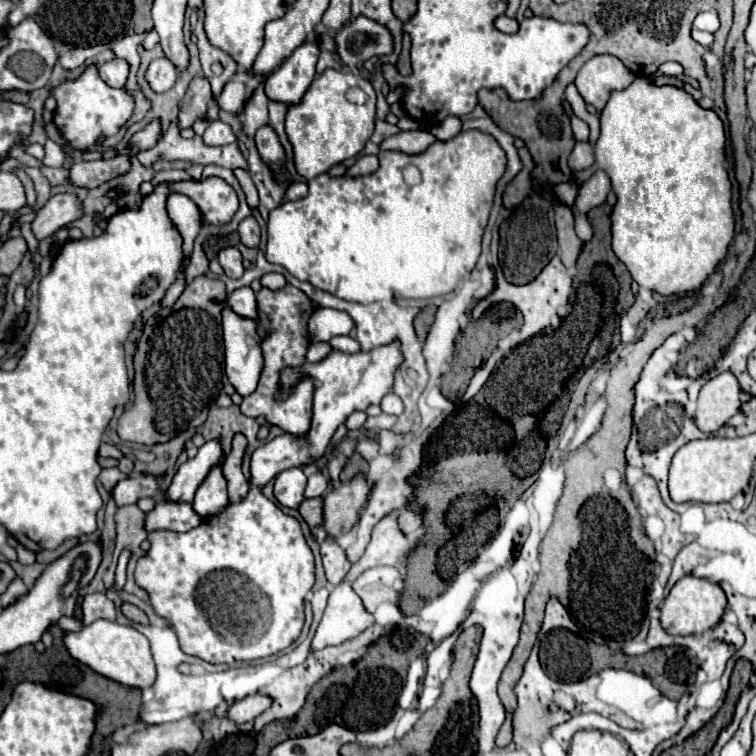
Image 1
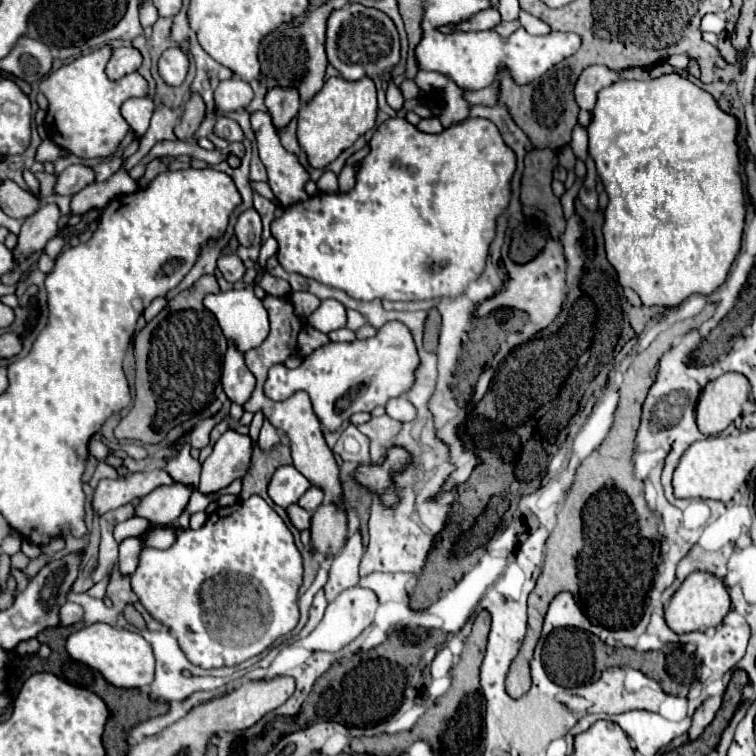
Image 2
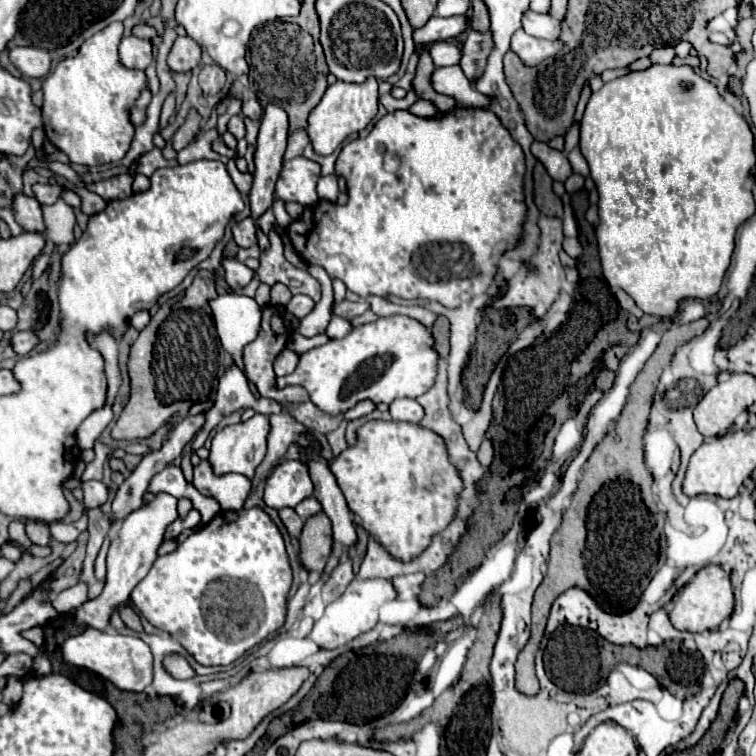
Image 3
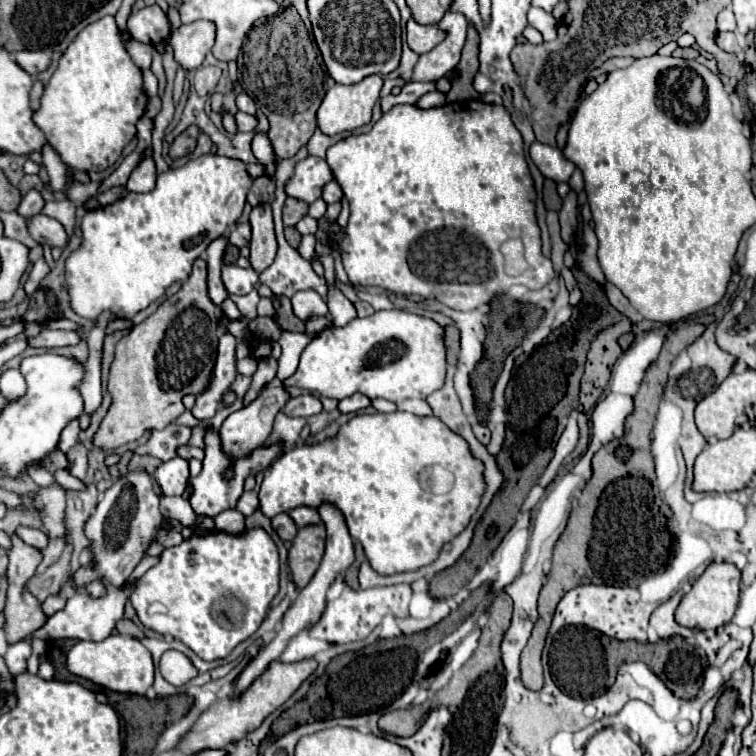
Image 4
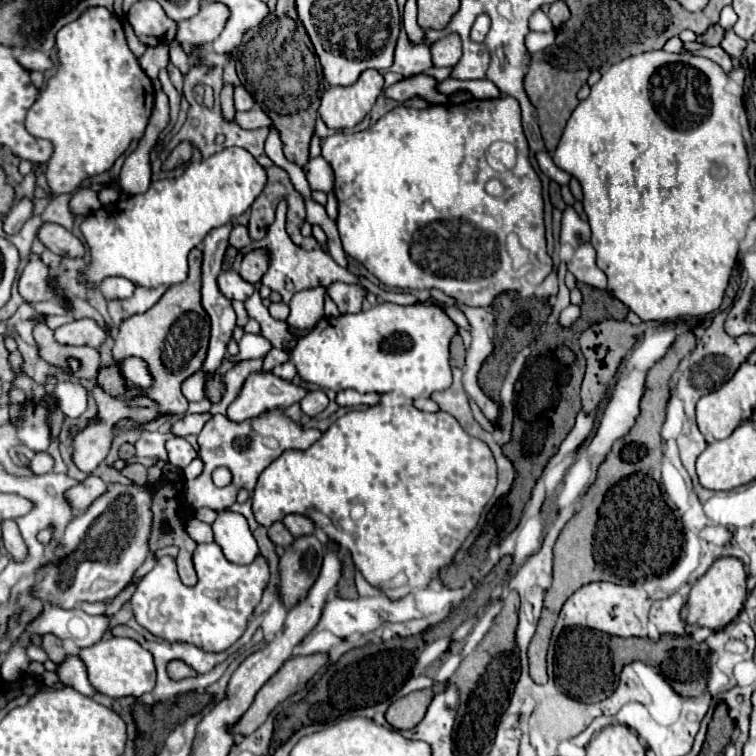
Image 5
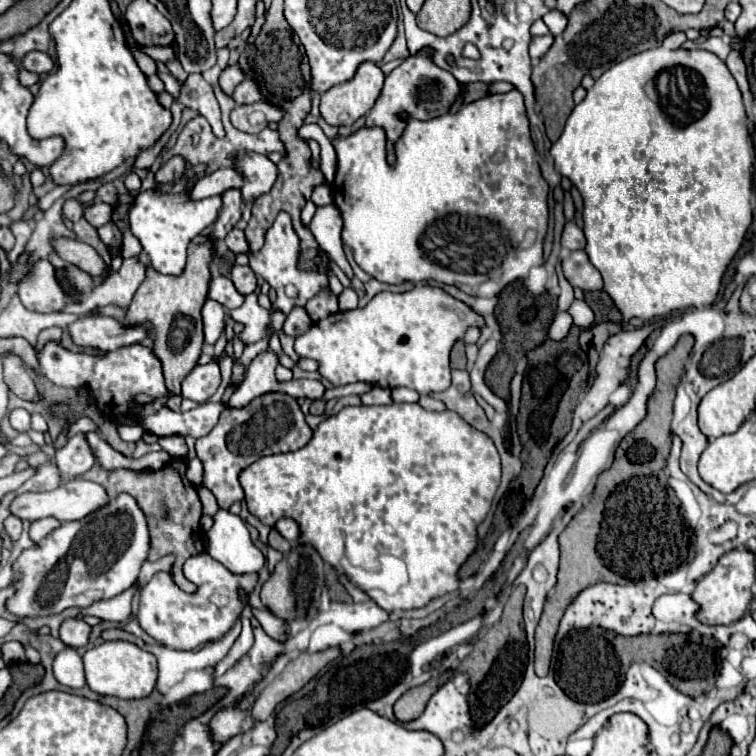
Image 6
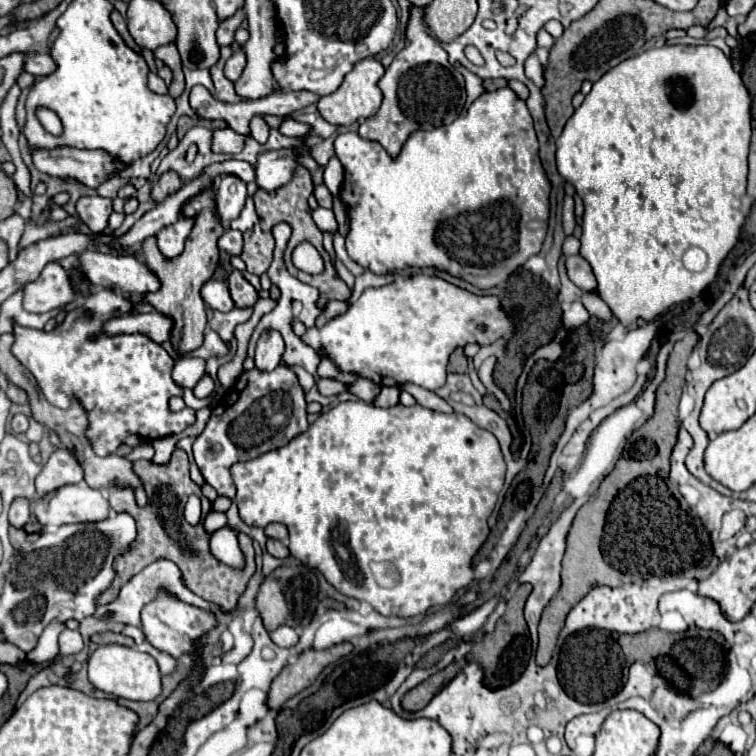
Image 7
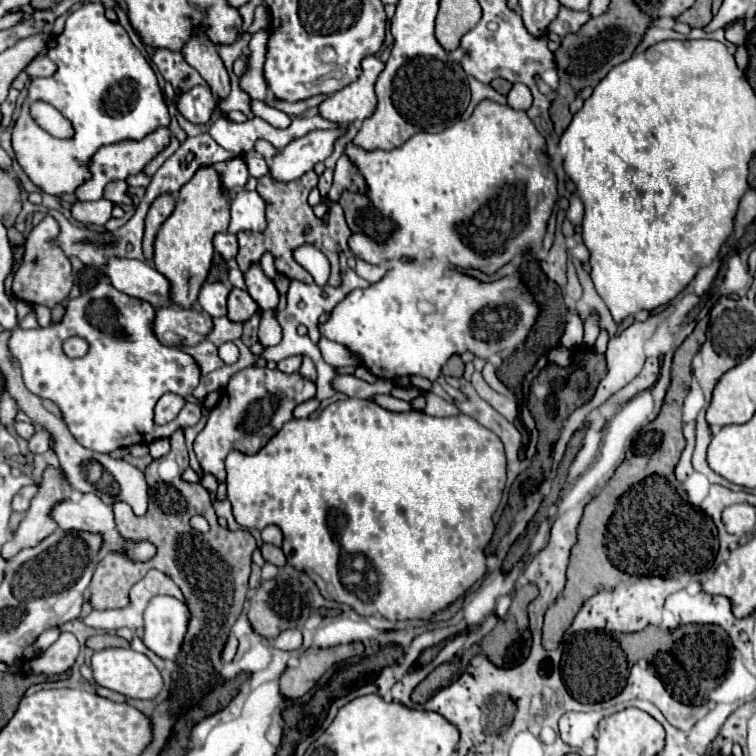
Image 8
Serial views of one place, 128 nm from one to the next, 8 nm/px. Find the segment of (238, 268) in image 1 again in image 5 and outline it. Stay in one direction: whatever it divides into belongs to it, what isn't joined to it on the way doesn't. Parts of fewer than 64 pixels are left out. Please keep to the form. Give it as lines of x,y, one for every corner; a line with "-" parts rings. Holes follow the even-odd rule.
228,270
228,272
222,272
218,276
218,288
220,292
228,298
228,300
240,300
244,302
246,298
252,296
254,292
254,284
248,284
244,282
236,270

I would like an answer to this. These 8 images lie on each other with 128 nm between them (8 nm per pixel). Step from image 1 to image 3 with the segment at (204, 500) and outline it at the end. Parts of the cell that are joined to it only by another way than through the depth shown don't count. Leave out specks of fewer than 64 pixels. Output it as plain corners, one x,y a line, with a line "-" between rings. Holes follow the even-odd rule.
254,414
246,422
224,426
222,432
216,432
216,436
212,438
210,462
212,462
214,472
216,474
238,472
252,480
255,476
256,466
262,462
262,458
266,454
268,434
270,434
270,422
268,422
268,416
264,416
264,414

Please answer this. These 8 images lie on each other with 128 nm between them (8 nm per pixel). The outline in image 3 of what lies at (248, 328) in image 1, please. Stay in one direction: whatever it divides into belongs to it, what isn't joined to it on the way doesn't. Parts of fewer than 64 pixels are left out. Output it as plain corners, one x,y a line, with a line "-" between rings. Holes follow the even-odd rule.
232,364
226,370
226,374
220,378
214,406
206,412
206,424
196,434
195,440
191,444
192,452
196,452
196,450
204,446
206,438
208,438
208,432
214,430
216,424
224,416
228,416
228,414
232,414
236,410
242,410
242,408
250,408
250,404
252,404
254,398
256,396
250,392
246,376
238,370
236,364

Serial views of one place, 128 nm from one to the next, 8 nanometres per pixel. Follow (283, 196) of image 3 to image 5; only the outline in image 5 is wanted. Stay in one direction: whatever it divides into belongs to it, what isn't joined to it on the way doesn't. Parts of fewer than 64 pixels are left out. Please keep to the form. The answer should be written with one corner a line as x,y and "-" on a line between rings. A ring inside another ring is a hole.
322,156
312,158
312,160
304,166
304,172
306,172
306,178
308,178
312,190
322,190
322,192
330,192
330,190
332,190
334,174
332,174
330,164
328,164

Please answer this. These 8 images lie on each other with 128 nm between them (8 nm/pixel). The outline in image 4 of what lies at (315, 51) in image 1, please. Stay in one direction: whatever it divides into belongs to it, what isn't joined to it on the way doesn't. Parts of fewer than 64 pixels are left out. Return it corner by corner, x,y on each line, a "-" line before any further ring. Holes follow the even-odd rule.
256,134
254,140
252,140
252,150
254,150
254,156
258,158
258,162
262,162
266,166
266,174
272,176
274,174
274,168
276,168
276,156
274,156
274,150
270,146
270,140
266,134
-
258,206
250,214
252,242
250,242
250,266
260,274
268,268
276,256
276,236
272,224
270,206

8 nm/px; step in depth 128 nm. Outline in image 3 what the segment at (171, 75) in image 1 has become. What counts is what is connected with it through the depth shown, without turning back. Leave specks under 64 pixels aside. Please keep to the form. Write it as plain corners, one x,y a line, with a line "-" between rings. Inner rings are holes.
178,36
170,54
168,54
168,66
172,72
190,72
200,64
202,48
192,40
190,36

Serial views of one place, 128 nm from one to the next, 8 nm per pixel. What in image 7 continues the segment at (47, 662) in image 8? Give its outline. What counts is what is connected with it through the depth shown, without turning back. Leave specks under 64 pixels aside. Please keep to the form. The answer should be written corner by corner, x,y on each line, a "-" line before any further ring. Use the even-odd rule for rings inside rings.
64,630
58,638
58,644
60,644
60,656
74,656
82,650
84,642
82,642
82,636
78,630

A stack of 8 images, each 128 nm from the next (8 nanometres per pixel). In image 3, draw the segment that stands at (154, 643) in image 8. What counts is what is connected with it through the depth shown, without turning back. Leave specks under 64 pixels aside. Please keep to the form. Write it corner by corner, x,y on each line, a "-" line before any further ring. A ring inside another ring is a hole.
250,508
250,510
240,510
240,512
230,510
230,512
220,512
202,530
190,534
182,544
178,544
178,548
174,552
170,552
166,556
158,556
156,562
152,564
148,576
134,588
132,602
152,626
172,634
186,648
186,652
192,654
200,664
218,666
218,664
232,664
248,648
262,642
268,634
275,632
276,628
280,628
284,624
286,594
290,590
290,584
292,584
292,570
290,570
288,554
284,548
284,538
280,534
280,530
272,524
268,514
262,512
260,508

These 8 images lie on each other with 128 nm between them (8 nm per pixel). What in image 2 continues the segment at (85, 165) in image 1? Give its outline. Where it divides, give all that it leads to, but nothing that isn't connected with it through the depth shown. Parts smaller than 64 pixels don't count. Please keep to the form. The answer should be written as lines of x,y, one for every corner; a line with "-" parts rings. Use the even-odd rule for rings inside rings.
74,164
74,166
68,166
58,176
54,192
60,194
60,196
72,196
92,182
94,182
94,170
86,168
86,166
80,166
80,164

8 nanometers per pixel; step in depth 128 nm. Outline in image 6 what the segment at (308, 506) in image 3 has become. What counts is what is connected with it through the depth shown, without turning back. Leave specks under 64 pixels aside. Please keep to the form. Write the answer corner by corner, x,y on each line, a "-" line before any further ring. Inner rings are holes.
282,518
282,520
278,520
274,528
276,528
288,542
294,542
294,540
300,536
298,524
296,524
294,520
290,520
290,518

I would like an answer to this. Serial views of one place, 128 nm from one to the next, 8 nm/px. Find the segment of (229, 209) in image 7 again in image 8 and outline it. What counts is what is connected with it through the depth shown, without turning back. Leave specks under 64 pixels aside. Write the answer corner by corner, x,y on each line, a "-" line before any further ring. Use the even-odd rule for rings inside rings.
236,156
236,158
230,158
226,162
226,170
222,172
222,184
228,192
236,194
248,180
248,166
244,164
244,158
242,156

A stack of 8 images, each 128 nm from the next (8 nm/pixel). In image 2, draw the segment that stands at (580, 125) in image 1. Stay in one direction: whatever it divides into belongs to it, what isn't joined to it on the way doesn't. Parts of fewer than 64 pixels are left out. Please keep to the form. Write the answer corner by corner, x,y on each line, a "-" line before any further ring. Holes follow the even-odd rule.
576,126
574,132
572,132
572,150
574,150
578,160
586,162
586,158
588,158
588,154
586,154
586,150
588,150
588,136
586,136
586,130
580,128
580,126

